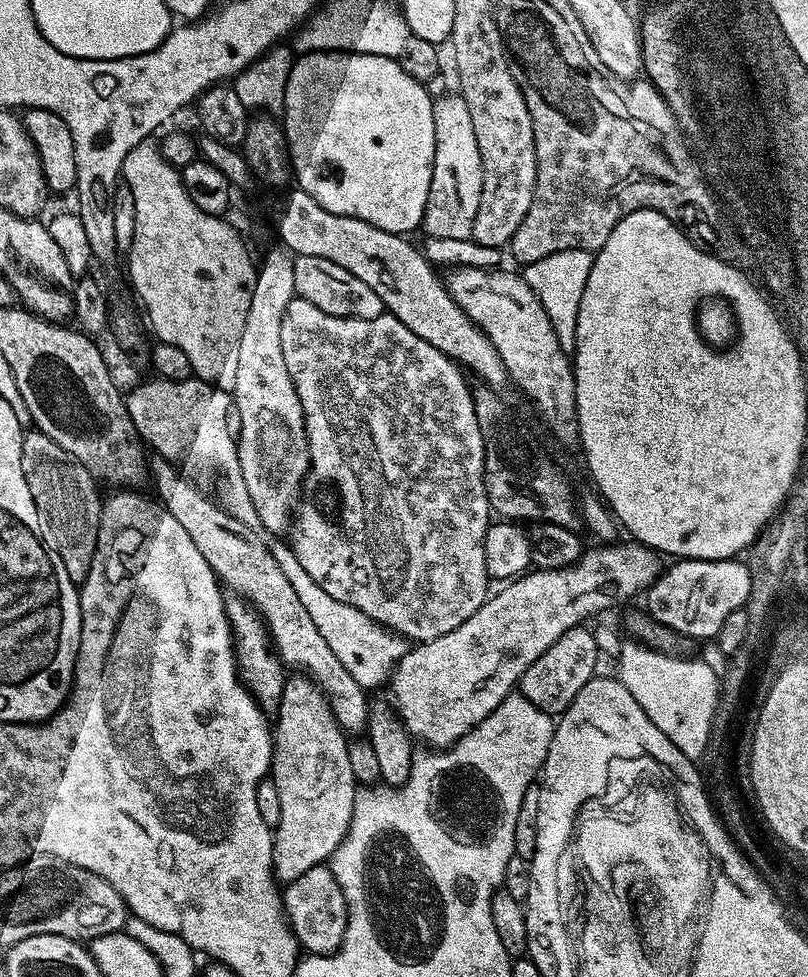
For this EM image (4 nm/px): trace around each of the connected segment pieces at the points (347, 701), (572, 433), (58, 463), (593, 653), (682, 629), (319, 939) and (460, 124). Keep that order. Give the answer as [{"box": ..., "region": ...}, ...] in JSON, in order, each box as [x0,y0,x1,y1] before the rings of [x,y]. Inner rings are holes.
[{"box":[150,458,370,734],"region":[[[156,458],[151,461],[150,480],[151,483],[156,483],[157,494],[155,493],[155,495],[158,497],[159,503],[163,504],[170,514],[174,514],[174,518],[178,518],[179,524],[186,529],[186,534],[190,534],[194,546],[198,546],[198,550],[202,550],[202,558],[206,558],[206,562],[210,562],[217,580],[223,582],[227,587],[229,584],[237,591],[236,594],[239,597],[251,604],[264,617],[275,651],[280,659],[289,669],[303,670],[315,681],[320,691],[328,697],[328,705],[332,708],[332,715],[336,717],[336,722],[341,729],[348,734],[351,732],[358,732],[354,734],[363,733],[367,729],[370,719],[369,693],[361,684],[354,682],[350,670],[346,670],[346,666],[342,666],[342,662],[338,662],[338,654],[334,654],[334,650],[330,650],[330,646],[326,646],[326,638],[322,638],[322,634],[318,634],[318,626],[314,626],[314,618],[310,618],[306,606],[302,606],[302,598],[298,598],[294,586],[290,586],[290,578],[286,578],[286,574],[282,574],[282,566],[276,560],[275,551],[264,545],[263,538],[265,539],[265,537],[259,531],[242,526],[242,522],[238,522],[238,518],[234,518],[230,513],[224,511],[209,493],[208,497],[206,493],[199,492],[190,481],[184,480],[185,473],[183,471],[180,473],[179,470],[181,471],[170,460]]]},{"box":[446,266,580,444],"region":[[[460,266],[446,276],[448,292],[462,306],[464,313],[476,323],[476,327],[488,335],[490,342],[498,350],[502,362],[506,362],[506,370],[514,384],[517,384],[530,399],[536,403],[536,408],[544,412],[544,420],[548,428],[564,444],[576,444],[580,438],[580,426],[576,423],[576,370],[573,361],[565,352],[564,345],[557,337],[557,332],[546,314],[542,302],[534,294],[523,275],[512,272],[487,272],[477,266]]]},{"box":[22,430,104,586],"region":[[[35,430],[24,437],[22,446],[22,474],[26,474],[26,486],[34,494],[34,506],[38,510],[40,538],[48,551],[59,563],[66,566],[66,574],[78,586],[90,574],[92,563],[96,561],[96,551],[100,541],[100,519],[104,513],[104,500],[96,487],[98,481],[91,476],[54,438]]]},{"box":[518,626,602,718],"region":[[[584,626],[575,628],[567,632],[545,656],[538,658],[534,666],[530,666],[530,670],[518,685],[519,691],[538,710],[547,712],[553,718],[559,718],[576,701],[578,694],[582,694],[587,684],[597,679],[596,667],[600,662],[602,655],[593,633]]]},{"box":[646,559,752,641],"region":[[[739,559],[734,560],[681,560],[673,563],[673,568],[663,573],[657,580],[655,586],[648,589],[646,601],[648,616],[656,620],[664,627],[677,633],[680,638],[689,636],[692,640],[715,641],[722,626],[725,625],[730,614],[740,609],[747,609],[750,598],[750,586],[752,585],[752,575],[747,563]]]},{"box":[282,866,348,956],"region":[[[321,866],[310,870],[310,874],[302,874],[302,878],[283,889],[282,895],[289,925],[305,953],[332,956],[340,950],[348,929],[348,903],[331,867]]]},{"box":[422,94,484,240],"region":[[[459,94],[444,96],[441,100],[439,97],[435,106],[436,157],[422,228],[429,232],[427,235],[433,240],[472,240],[474,218],[478,218],[482,198],[484,167],[470,118],[470,106],[466,106],[463,96]]]}]

